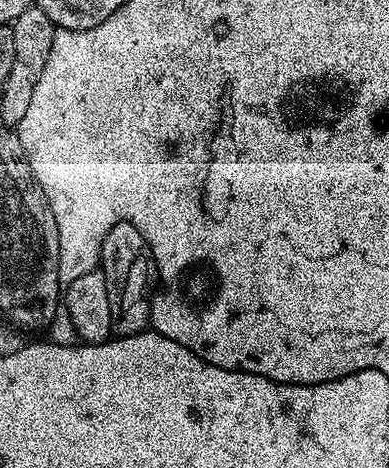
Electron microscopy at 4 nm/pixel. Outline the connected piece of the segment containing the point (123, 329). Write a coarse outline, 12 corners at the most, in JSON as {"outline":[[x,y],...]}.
{"outline":[[132,221],[107,231],[100,272],[119,337],[150,328],[151,254]]}

